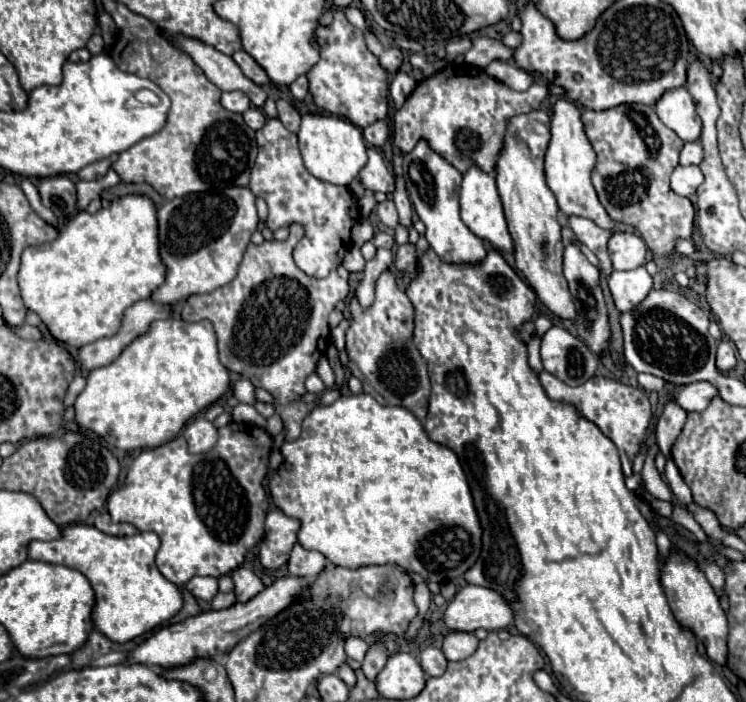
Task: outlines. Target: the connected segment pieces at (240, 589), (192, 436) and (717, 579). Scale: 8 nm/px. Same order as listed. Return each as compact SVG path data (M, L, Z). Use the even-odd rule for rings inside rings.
M239 567L231 573L231 577L235 581L235 603L245 603L265 589L263 581L251 569Z
M195 417L187 423L183 437L189 445L189 453L205 453L217 443L217 429L205 417Z
M711 561L711 563L705 565L703 571L705 571L709 583L713 585L713 589L717 591L717 595L721 595L721 589L723 589L723 569L715 561Z

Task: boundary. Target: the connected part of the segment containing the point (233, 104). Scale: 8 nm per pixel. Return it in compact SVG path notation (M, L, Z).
M231 91L231 93L221 95L221 105L231 113L245 113L251 107L251 101L249 101L249 97L245 93Z

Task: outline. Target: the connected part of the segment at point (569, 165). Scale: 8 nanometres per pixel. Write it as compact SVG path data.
M559 99L553 107L553 117L551 117L551 141L547 147L545 155L545 173L547 173L547 185L555 193L559 209L571 217L587 217L595 225L615 231L615 221L607 215L603 205L597 199L597 193L591 185L591 169L595 165L595 151L583 131L581 123L581 111L575 107L571 101Z

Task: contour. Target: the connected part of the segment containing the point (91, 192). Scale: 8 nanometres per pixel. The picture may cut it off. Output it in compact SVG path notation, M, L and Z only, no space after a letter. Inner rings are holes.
M109 169L107 175L97 179L97 181L79 181L77 183L77 207L85 209L89 205L89 201L99 199L103 191L115 187L119 181L121 179L119 179L119 175L113 169Z

